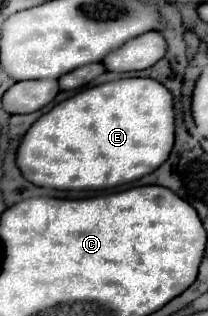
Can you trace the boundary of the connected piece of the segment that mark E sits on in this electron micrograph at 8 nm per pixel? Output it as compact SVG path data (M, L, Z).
M116 79L86 87L36 119L18 145L16 165L22 177L38 187L60 191L104 191L138 181L140 177L158 169L168 159L172 145L174 107L170 91L154 79Z

